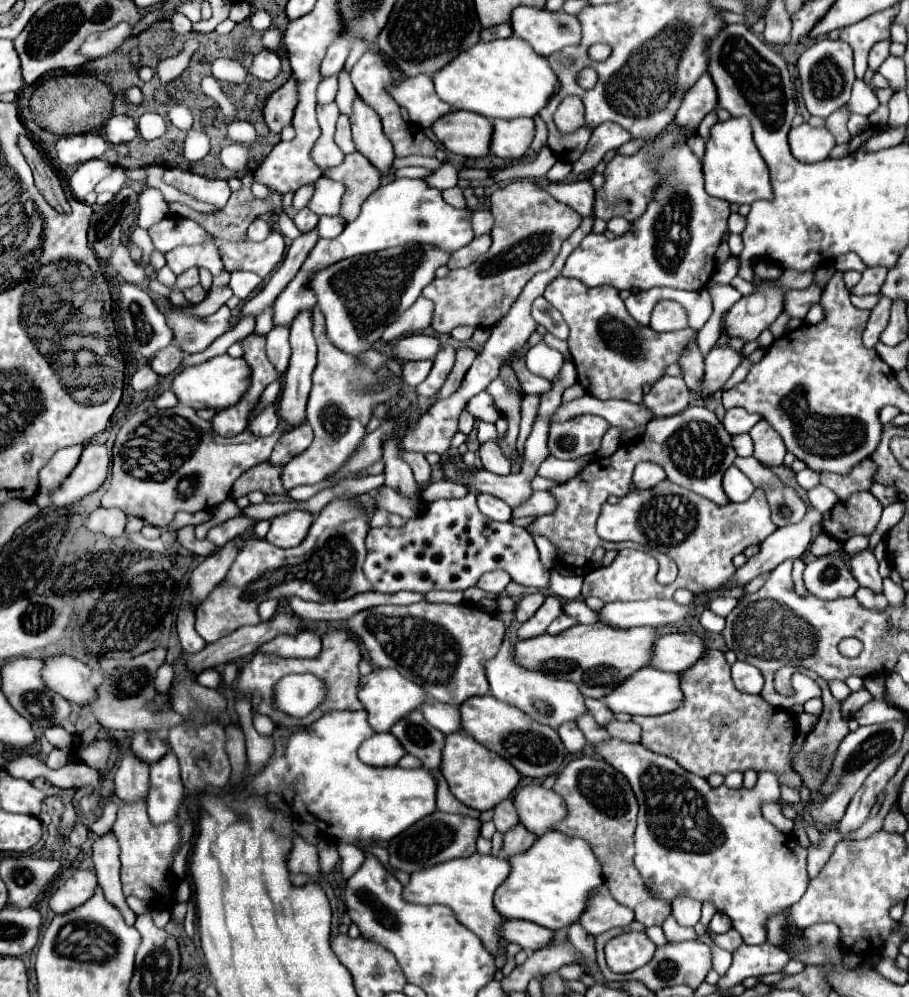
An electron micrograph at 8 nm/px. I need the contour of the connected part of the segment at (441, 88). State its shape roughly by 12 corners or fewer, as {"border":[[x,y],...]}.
{"border":[[524,40],[478,42],[432,74],[486,118],[536,116],[558,90]]}

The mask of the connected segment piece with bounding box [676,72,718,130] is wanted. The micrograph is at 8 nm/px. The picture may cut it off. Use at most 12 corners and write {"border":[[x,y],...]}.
{"border":[[706,72],[684,96],[676,122],[696,130],[718,104]]}

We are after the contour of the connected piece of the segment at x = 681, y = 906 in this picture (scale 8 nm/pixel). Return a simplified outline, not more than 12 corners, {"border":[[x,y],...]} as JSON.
{"border":[[690,896],[672,900],[672,914],[682,926],[700,920],[700,902]]}

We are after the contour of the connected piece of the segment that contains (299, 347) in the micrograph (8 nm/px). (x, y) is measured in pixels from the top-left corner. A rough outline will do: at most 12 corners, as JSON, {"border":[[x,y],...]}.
{"border":[[312,310],[290,328],[290,366],[284,372],[280,416],[298,426],[316,366]]}

